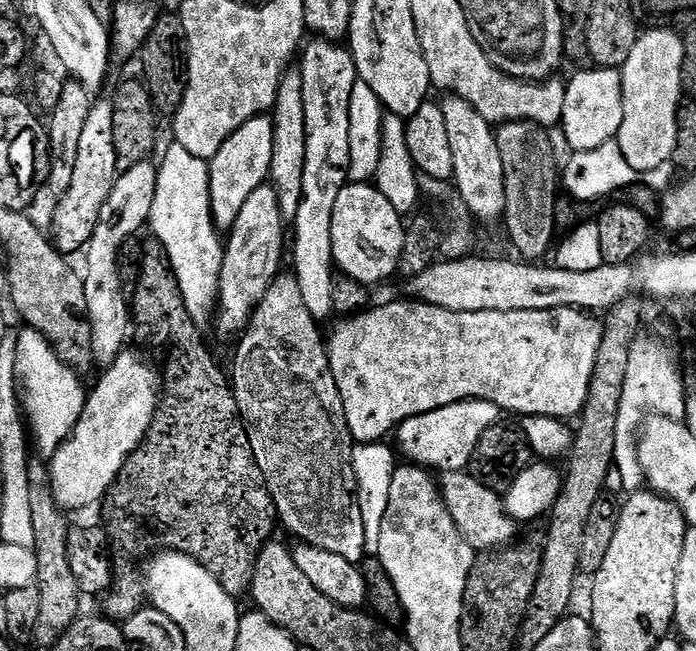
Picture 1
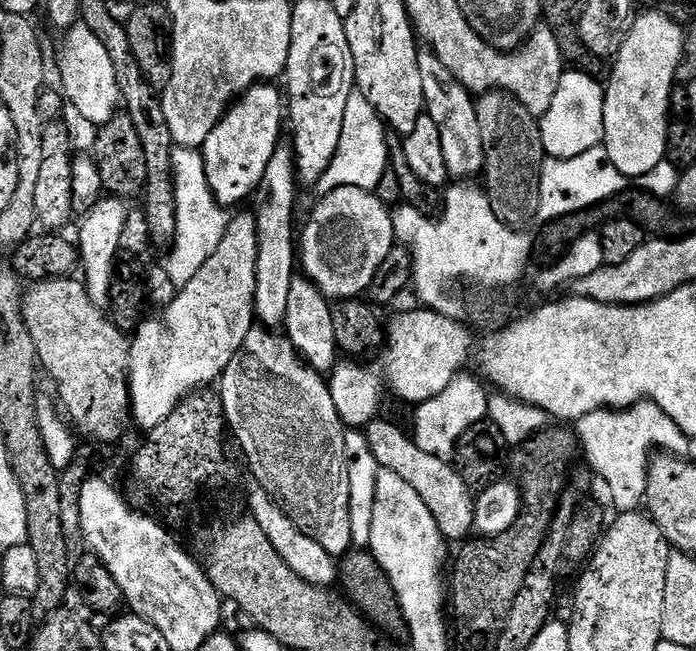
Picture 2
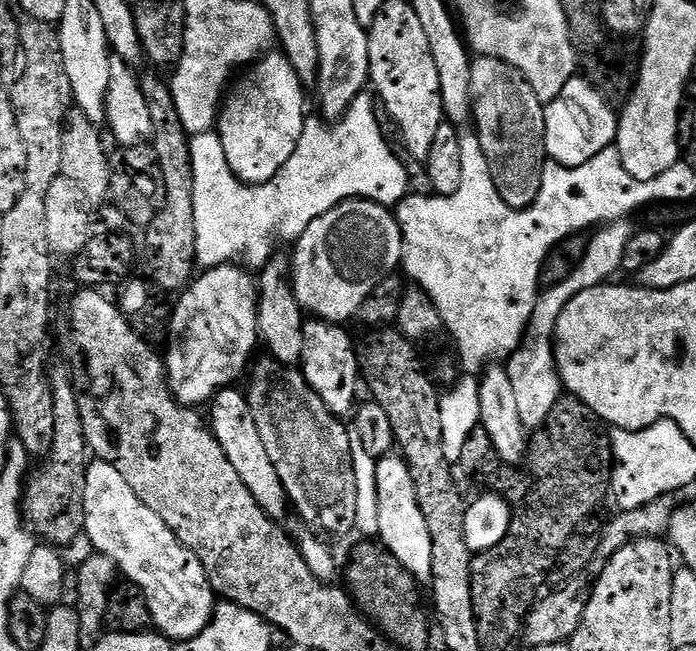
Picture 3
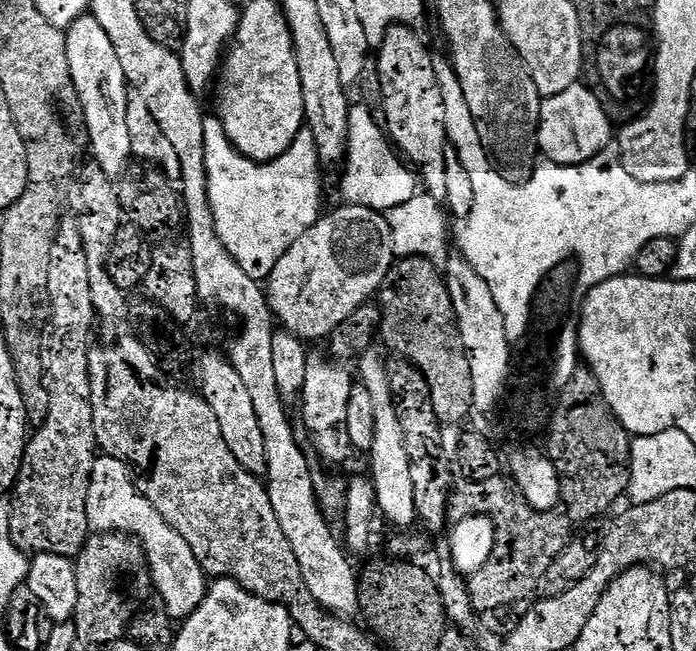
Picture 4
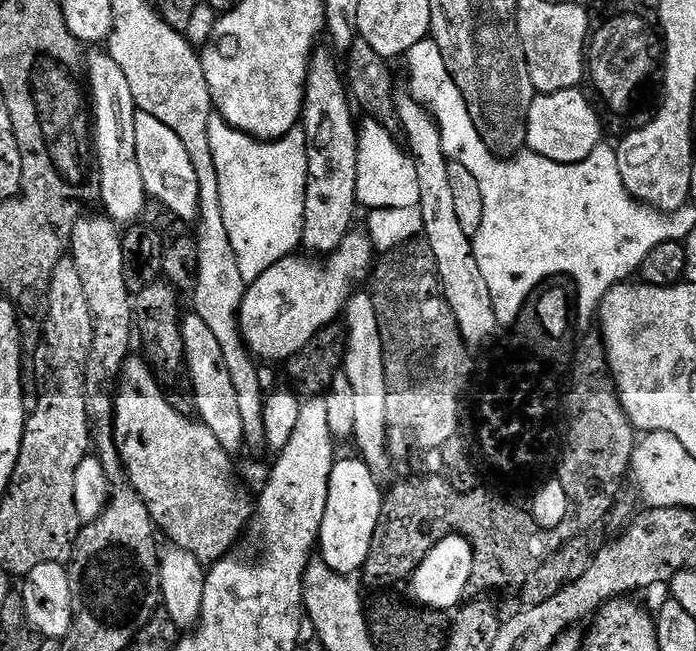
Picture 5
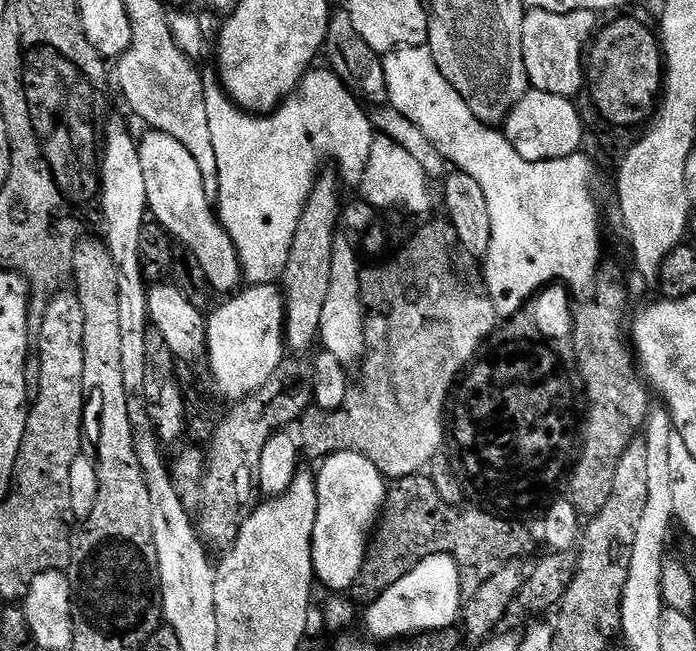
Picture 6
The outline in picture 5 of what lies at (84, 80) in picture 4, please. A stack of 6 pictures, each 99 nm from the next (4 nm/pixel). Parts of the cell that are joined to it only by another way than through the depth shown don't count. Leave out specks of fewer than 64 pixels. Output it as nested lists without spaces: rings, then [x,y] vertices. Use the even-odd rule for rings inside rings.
[[[102,50],[93,51],[86,60],[86,84],[92,105],[92,137],[94,158],[98,160],[100,198],[105,215],[120,226],[128,226],[144,210],[148,195],[137,164],[134,118],[137,106],[130,91],[126,74],[111,55]],[[129,223],[129,224],[128,224]],[[128,224],[128,225],[124,225]]]

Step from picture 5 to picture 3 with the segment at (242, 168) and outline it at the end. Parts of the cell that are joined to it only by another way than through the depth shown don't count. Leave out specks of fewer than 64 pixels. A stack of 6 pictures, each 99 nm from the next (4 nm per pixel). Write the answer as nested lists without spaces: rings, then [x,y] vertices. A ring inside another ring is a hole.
[[[368,92],[353,100],[346,112],[352,116],[352,128],[344,128],[348,124],[345,117],[330,128],[318,117],[309,115],[290,161],[264,184],[246,184],[232,173],[219,133],[210,131],[191,137],[197,267],[202,270],[225,267],[230,260],[240,257],[255,270],[263,269],[275,255],[279,238],[289,242],[298,240],[315,218],[348,200],[348,192],[360,192],[356,156],[372,140],[380,144],[386,138],[374,114],[374,104],[375,97]]]

